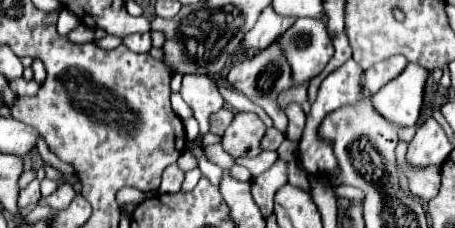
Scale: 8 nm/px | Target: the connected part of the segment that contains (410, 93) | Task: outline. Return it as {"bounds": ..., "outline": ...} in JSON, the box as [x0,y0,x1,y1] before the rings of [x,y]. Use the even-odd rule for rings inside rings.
{"bounds":[373,62,429,126],"outline":[[[409,62],[407,68],[373,94],[373,108],[389,122],[399,126],[415,126],[425,96],[429,72],[419,64]]]}

